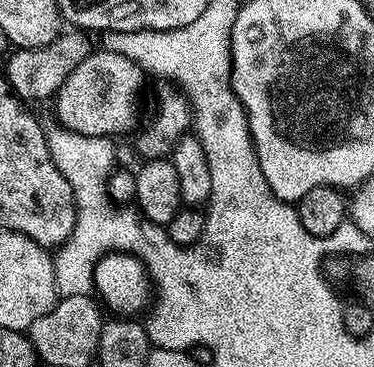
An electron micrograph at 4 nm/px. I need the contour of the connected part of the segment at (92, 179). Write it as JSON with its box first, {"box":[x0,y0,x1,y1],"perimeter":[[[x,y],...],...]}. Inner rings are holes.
{"box":[47,128,157,298],"perimeter":[[[64,128],[56,129],[50,129],[47,134],[49,151],[59,168],[59,172],[63,172],[63,176],[67,176],[67,180],[73,189],[75,204],[77,205],[77,223],[75,228],[71,232],[69,239],[61,246],[56,247],[55,257],[53,258],[55,288],[58,295],[61,298],[70,298],[71,296],[89,294],[94,289],[94,266],[102,257],[106,254],[112,254],[113,251],[133,254],[144,263],[147,271],[157,270],[157,266],[153,266],[153,230],[149,230],[149,226],[141,226],[141,222],[137,222],[137,218],[133,218],[133,214],[129,214],[133,207],[132,205],[118,204],[109,198],[108,179],[115,169],[112,141],[109,138],[83,136]],[[129,222],[137,222],[137,230],[129,230]]]}

